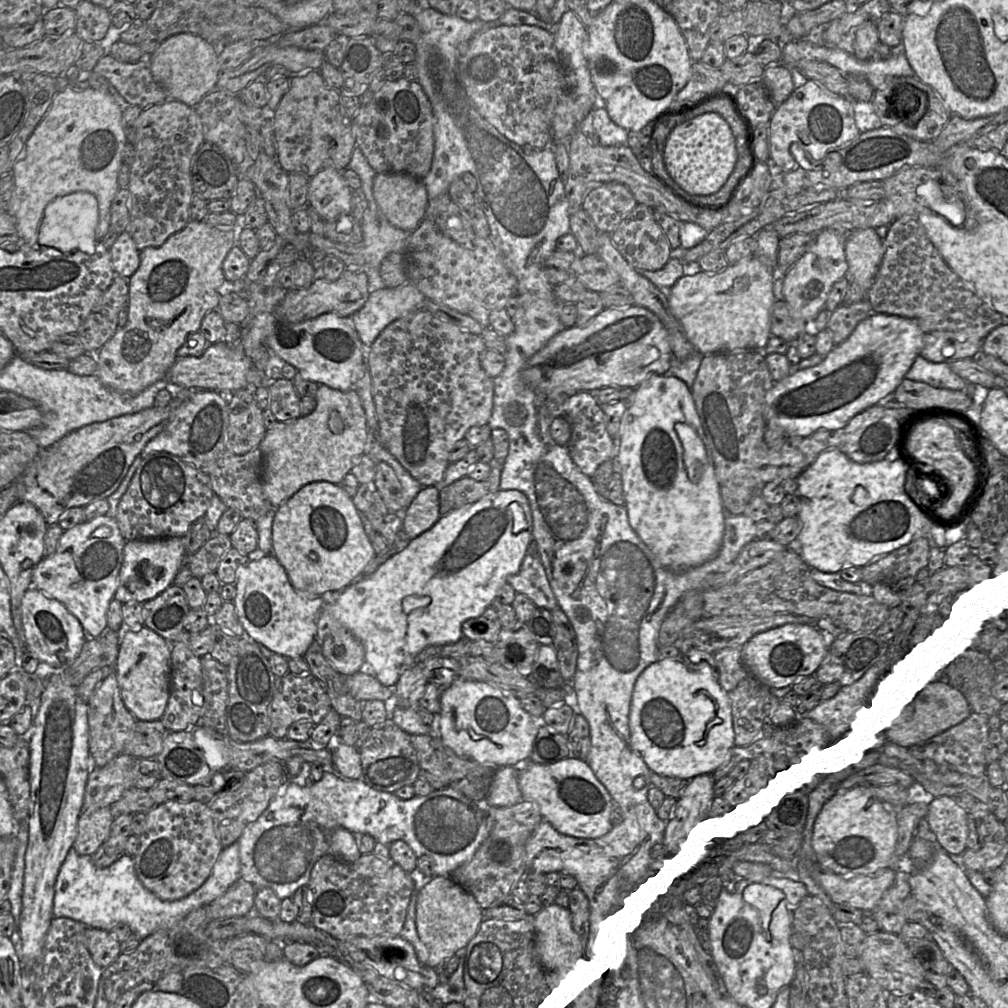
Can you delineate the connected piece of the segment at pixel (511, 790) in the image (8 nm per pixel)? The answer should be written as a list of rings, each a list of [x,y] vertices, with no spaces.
[[[522,760],[514,767],[505,766],[497,768],[486,797],[491,806],[503,808],[518,804],[523,799],[519,787],[519,772],[525,769],[530,760]]]

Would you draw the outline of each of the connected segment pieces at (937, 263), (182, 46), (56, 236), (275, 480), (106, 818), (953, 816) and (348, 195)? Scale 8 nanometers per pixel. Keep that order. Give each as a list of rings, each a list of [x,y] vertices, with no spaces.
[[[905,216],[895,219],[890,225],[889,230],[886,238],[883,241],[883,246],[885,249],[884,256],[879,267],[879,270],[874,278],[873,284],[868,292],[863,291],[860,286],[850,281],[846,294],[843,298],[842,305],[852,305],[864,300],[868,300],[874,310],[875,313],[878,314],[888,314],[888,315],[895,315],[900,317],[905,317],[909,319],[913,319],[917,322],[921,330],[925,333],[931,333],[934,331],[964,331],[967,334],[976,334],[980,339],[983,341],[985,338],[996,328],[1006,325],[1003,324],[1003,319],[1006,317],[992,309],[988,304],[986,304],[981,298],[979,298],[973,291],[972,286],[970,284],[964,283],[944,262],[940,254],[938,253],[935,246],[930,241],[926,230],[924,229],[923,225],[913,216]]]
[[[191,33],[168,37],[149,56],[149,62],[152,76],[166,91],[168,100],[176,100],[192,108],[216,88],[221,74],[217,49],[200,36]]]
[[[78,191],[56,197],[45,207],[39,227],[38,244],[55,248],[62,253],[81,251],[93,254],[96,243],[95,231],[98,222],[98,201],[91,192]]]
[[[320,384],[315,400],[317,405],[312,413],[296,419],[275,422],[273,426],[266,430],[259,445],[263,458],[263,493],[274,509],[311,482],[325,481],[340,484],[344,477],[351,473],[351,469],[357,464],[357,460],[365,454],[368,427],[361,400],[355,389],[342,392]]]
[[[109,807],[82,811],[72,847],[80,855],[92,856],[110,837],[114,819]]]
[[[927,792],[926,798],[918,802],[927,805],[925,819],[937,844],[949,853],[964,853],[967,840],[967,809],[949,795],[933,796]]]
[[[325,167],[310,178],[307,198],[307,204],[312,206],[324,221],[351,213],[352,189],[342,172],[333,167]]]

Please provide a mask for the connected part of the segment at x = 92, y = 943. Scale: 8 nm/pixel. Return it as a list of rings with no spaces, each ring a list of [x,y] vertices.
[[[87,927],[85,936],[91,958],[100,968],[107,968],[121,954],[120,942],[110,932]]]

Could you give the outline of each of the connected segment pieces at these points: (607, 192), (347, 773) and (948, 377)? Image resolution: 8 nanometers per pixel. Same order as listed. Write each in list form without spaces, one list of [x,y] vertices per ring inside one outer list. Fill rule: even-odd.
[[[608,182],[590,190],[581,208],[590,217],[599,232],[612,234],[637,204],[627,186]]]
[[[337,732],[331,737],[327,748],[332,754],[332,765],[344,778],[362,779],[362,763],[356,746],[345,744]]]
[[[920,355],[913,362],[905,378],[941,389],[962,391],[967,386],[967,382],[952,371],[949,363],[930,362]]]

